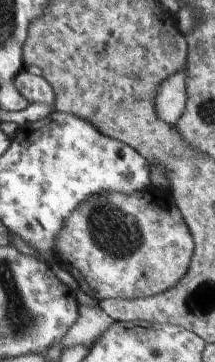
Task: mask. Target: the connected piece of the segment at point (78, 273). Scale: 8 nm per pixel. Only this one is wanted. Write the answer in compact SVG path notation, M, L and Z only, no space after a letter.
M149 186L147 190L143 192L137 192L137 194L121 194L111 193L107 196L91 196L87 200L83 200L73 212L71 216L67 218L65 226L63 226L59 234L55 234L57 240L55 240L55 246L57 246L57 252L55 252L55 261L62 265L62 267L75 278L79 287L85 294L95 298L96 300L115 300L115 299L136 299L153 296L165 292L167 289L171 289L175 286L176 282L179 282L183 278L184 274L188 274L189 266L191 266L191 258L193 258L193 252L195 252L195 244L193 242L193 236L189 228L187 228L187 222L183 218L183 214L174 201L174 196L170 190L165 187L164 189Z

